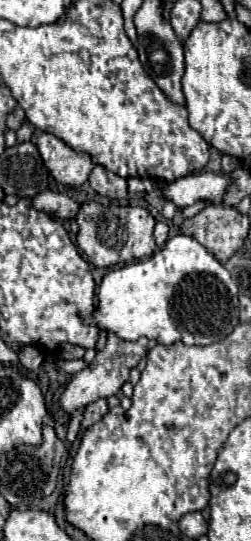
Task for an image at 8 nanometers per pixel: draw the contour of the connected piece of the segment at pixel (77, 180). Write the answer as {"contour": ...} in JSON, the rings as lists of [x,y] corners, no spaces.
{"contour":[[[42,132],[36,138],[36,146],[56,182],[66,186],[82,186],[88,180],[92,168],[86,152],[72,150],[68,144],[48,132]]]}

